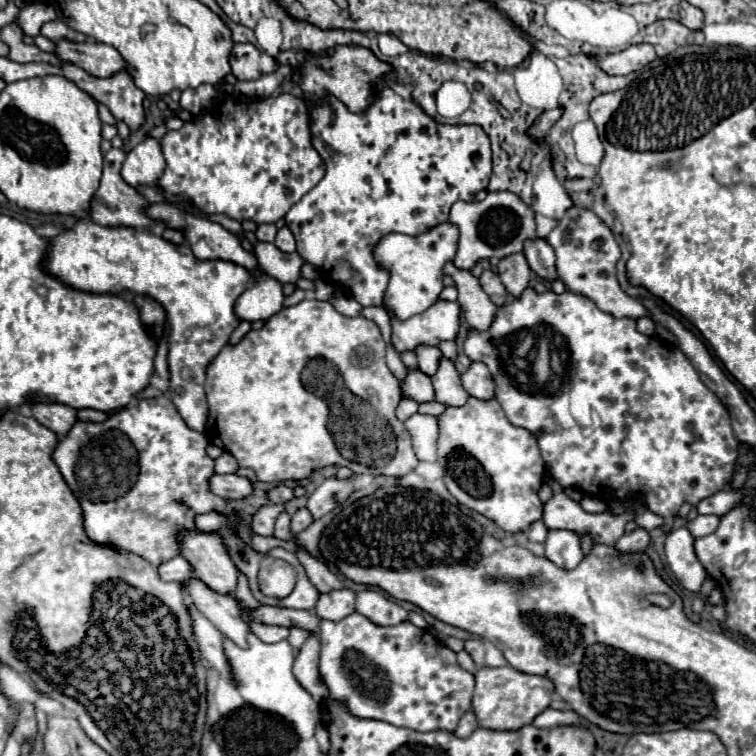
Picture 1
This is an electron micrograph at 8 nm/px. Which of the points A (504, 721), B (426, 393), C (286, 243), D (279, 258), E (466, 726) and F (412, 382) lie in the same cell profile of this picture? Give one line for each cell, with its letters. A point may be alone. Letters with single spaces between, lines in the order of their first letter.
A
B F
C
D
E

